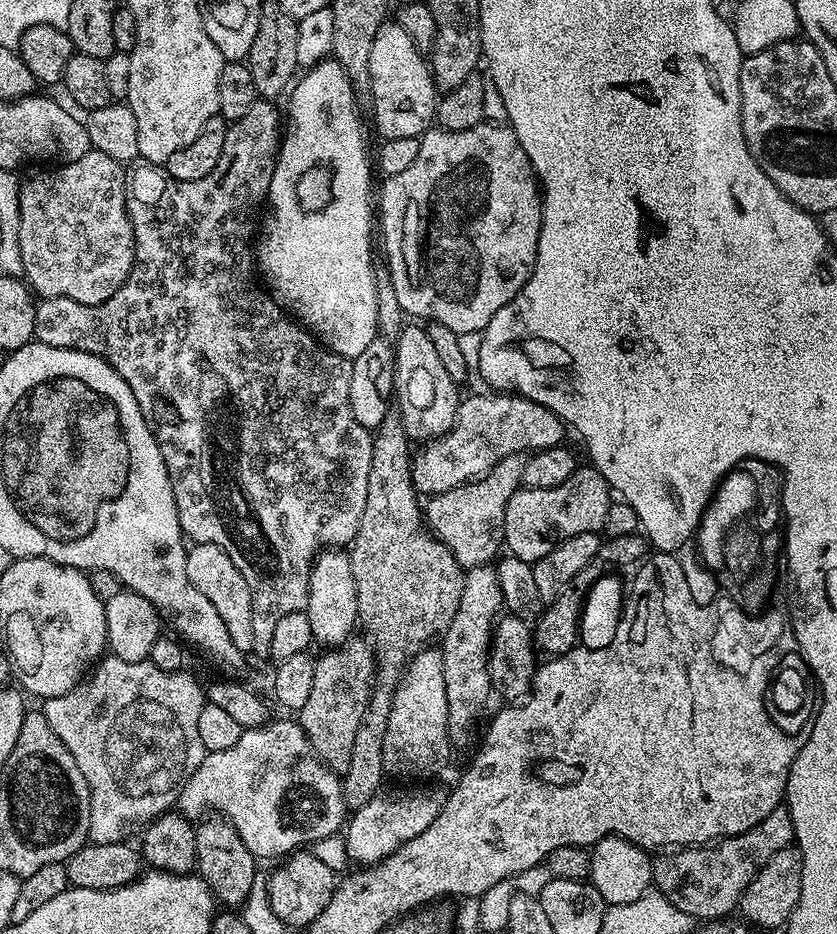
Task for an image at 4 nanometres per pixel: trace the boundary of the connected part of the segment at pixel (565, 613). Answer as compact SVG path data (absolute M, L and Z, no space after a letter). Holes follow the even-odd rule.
M633 534L624 537L614 537L601 543L598 554L591 565L583 568L572 583L561 590L559 596L547 605L548 608L540 616L540 621L534 624L534 644L541 653L549 652L549 657L564 656L577 647L580 639L580 615L584 606L584 599L592 588L597 577L605 575L604 564L632 564L643 561L649 555L650 545L643 535ZM544 651L544 652L543 652Z

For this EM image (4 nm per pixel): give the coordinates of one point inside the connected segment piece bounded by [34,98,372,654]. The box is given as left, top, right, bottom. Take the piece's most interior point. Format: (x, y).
(159, 332)

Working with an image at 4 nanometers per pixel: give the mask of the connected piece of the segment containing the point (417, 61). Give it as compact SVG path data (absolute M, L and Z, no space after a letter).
M386 22L374 34L374 46L370 50L370 78L372 79L372 107L376 112L376 128L381 132L384 140L390 138L419 137L428 131L436 115L438 103L438 89L432 79L429 65L422 57L421 49L410 42L410 34L402 30L402 26L395 22Z

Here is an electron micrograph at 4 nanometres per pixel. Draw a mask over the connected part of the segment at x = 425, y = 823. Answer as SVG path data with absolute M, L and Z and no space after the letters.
M412 786L409 792L388 792L377 794L366 806L355 809L356 816L347 821L346 839L348 855L353 861L361 860L361 865L371 866L386 859L404 841L422 834L438 818L442 806L448 801L449 789L428 788L432 786Z

